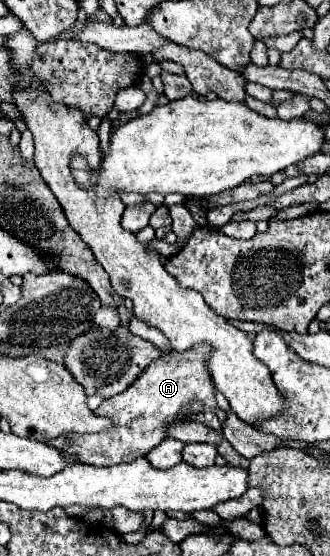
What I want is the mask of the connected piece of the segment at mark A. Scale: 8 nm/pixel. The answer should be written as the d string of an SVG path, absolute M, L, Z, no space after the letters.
M209 343L195 345L183 353L163 353L157 361L145 367L145 371L123 393L103 401L97 409L97 415L113 419L113 431L105 431L105 435L67 435L71 443L63 449L65 455L77 455L87 465L131 463L157 447L165 439L167 423L175 421L199 421L217 433L223 433L215 415L217 389L207 369L211 353L213 347Z

